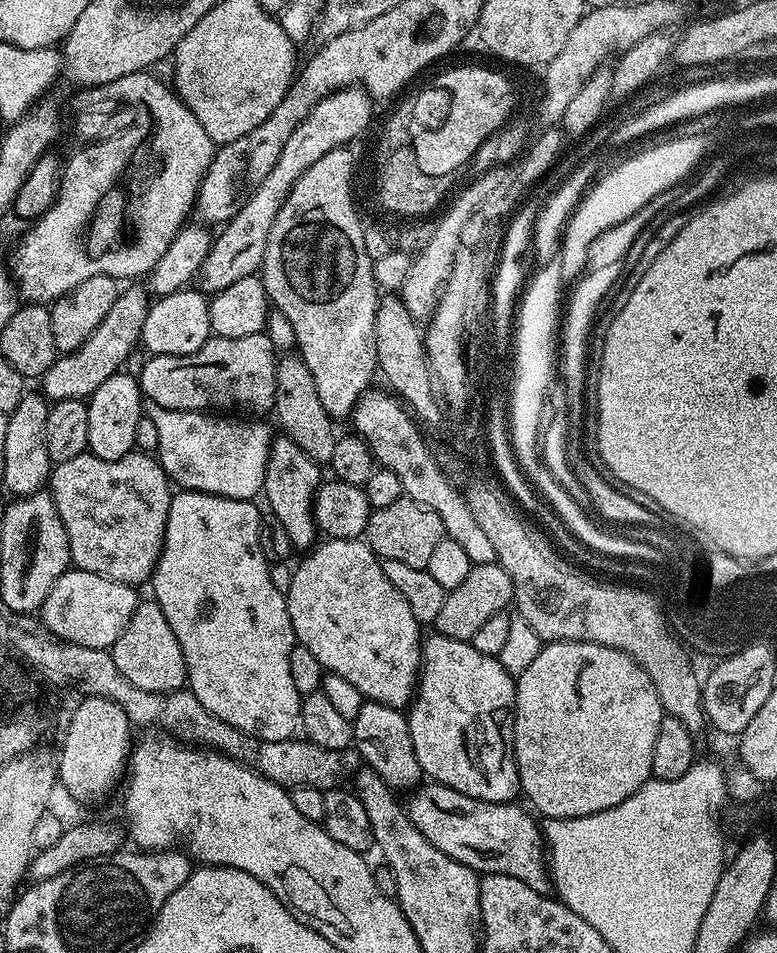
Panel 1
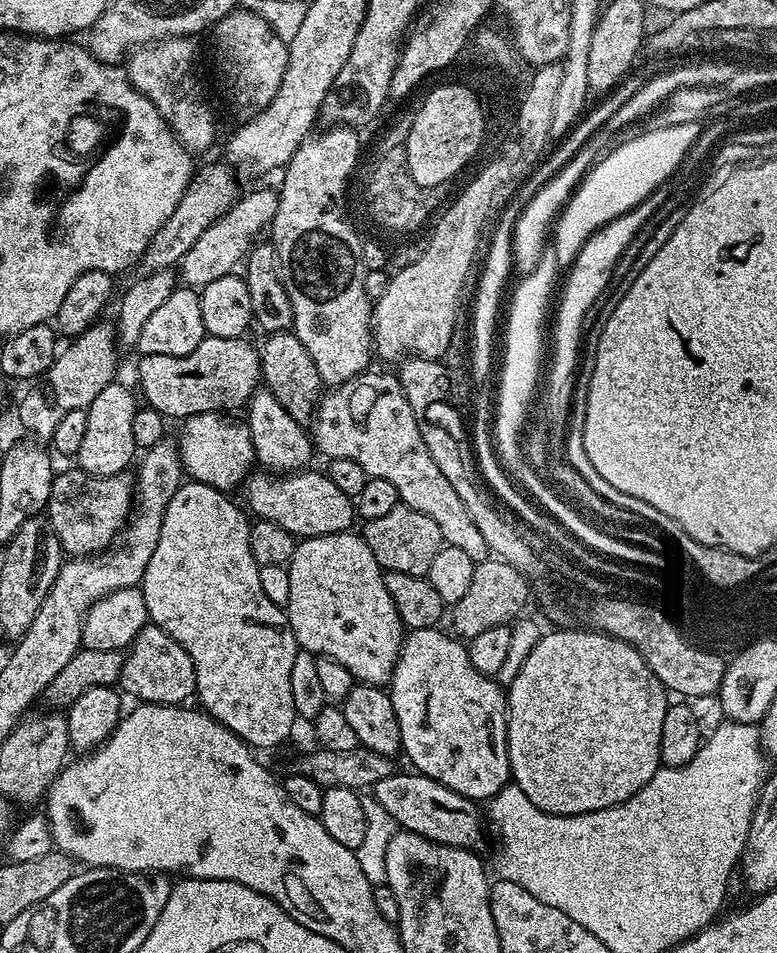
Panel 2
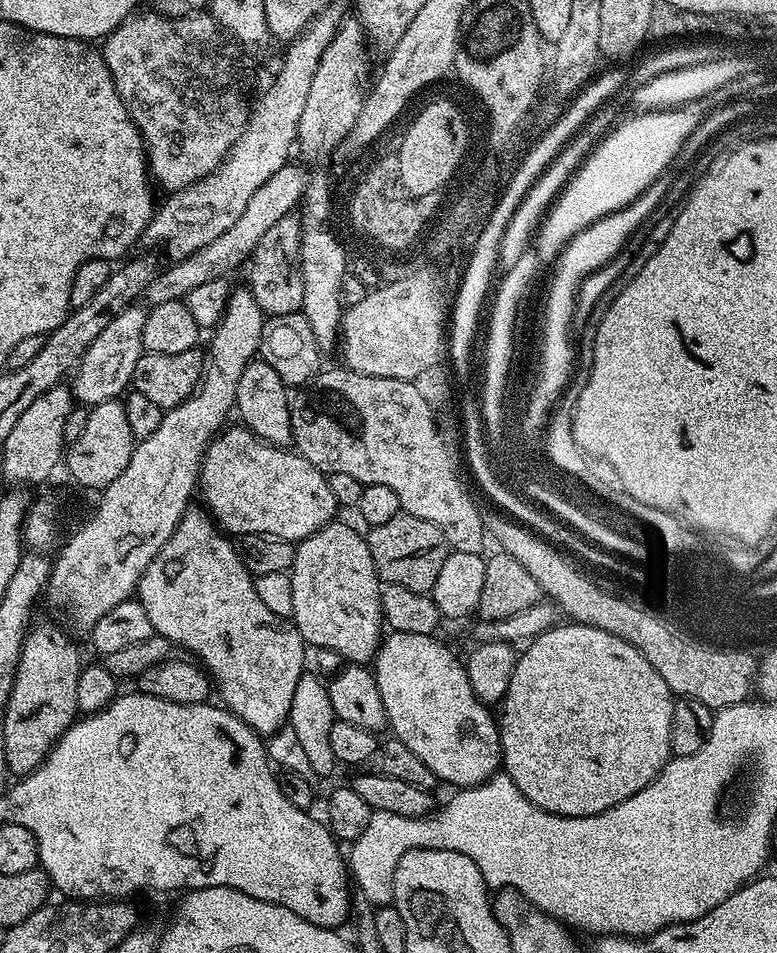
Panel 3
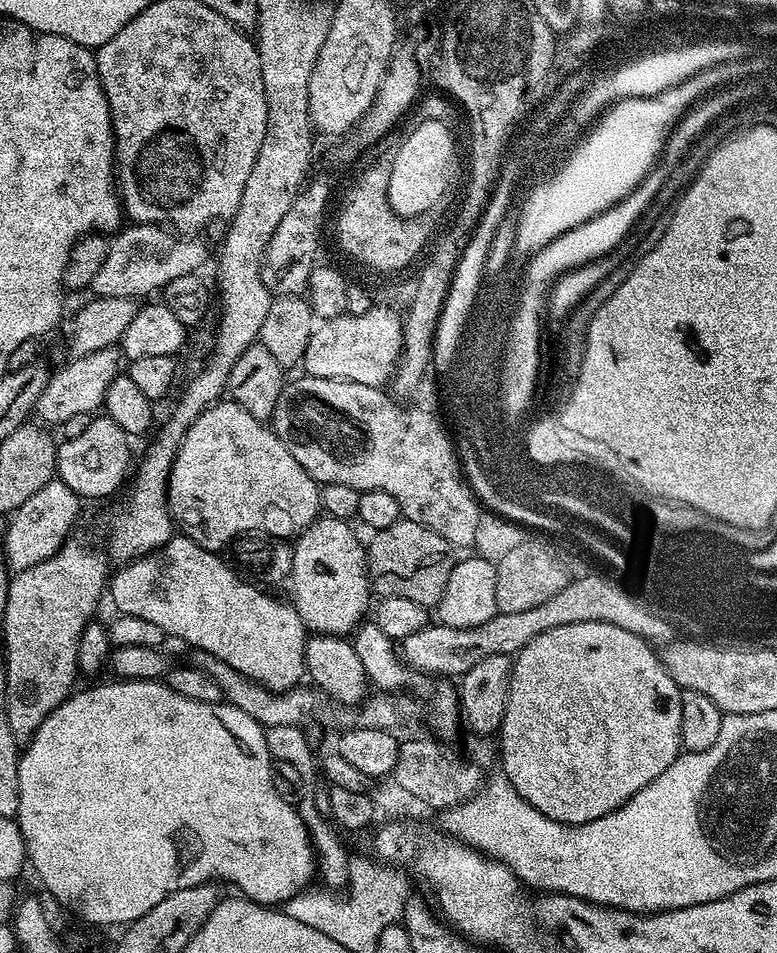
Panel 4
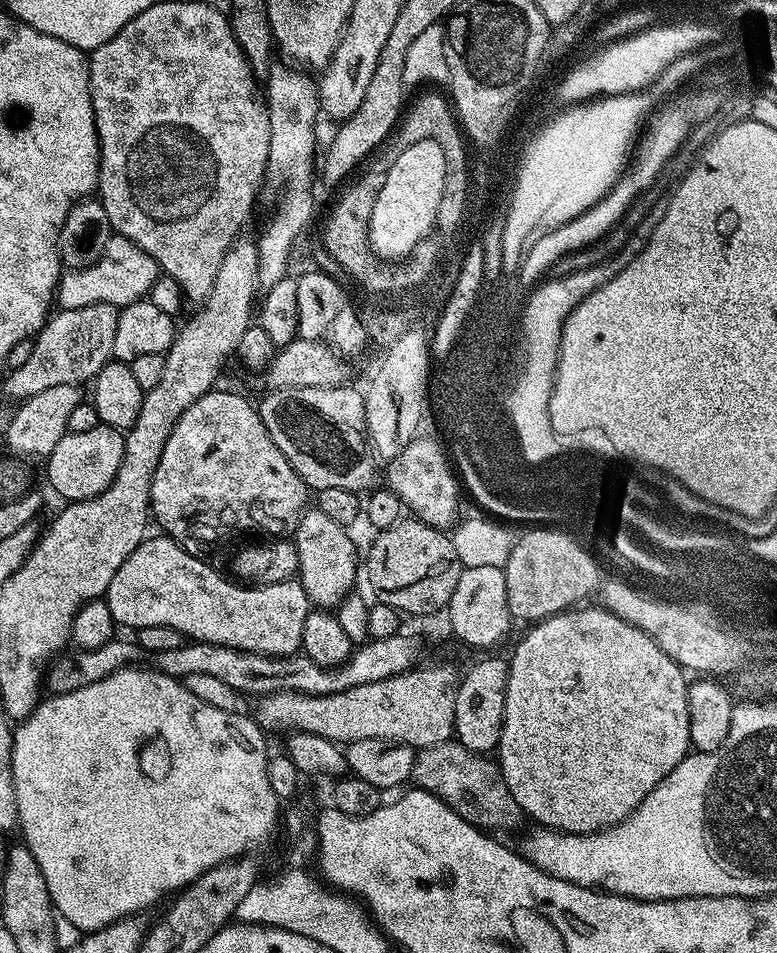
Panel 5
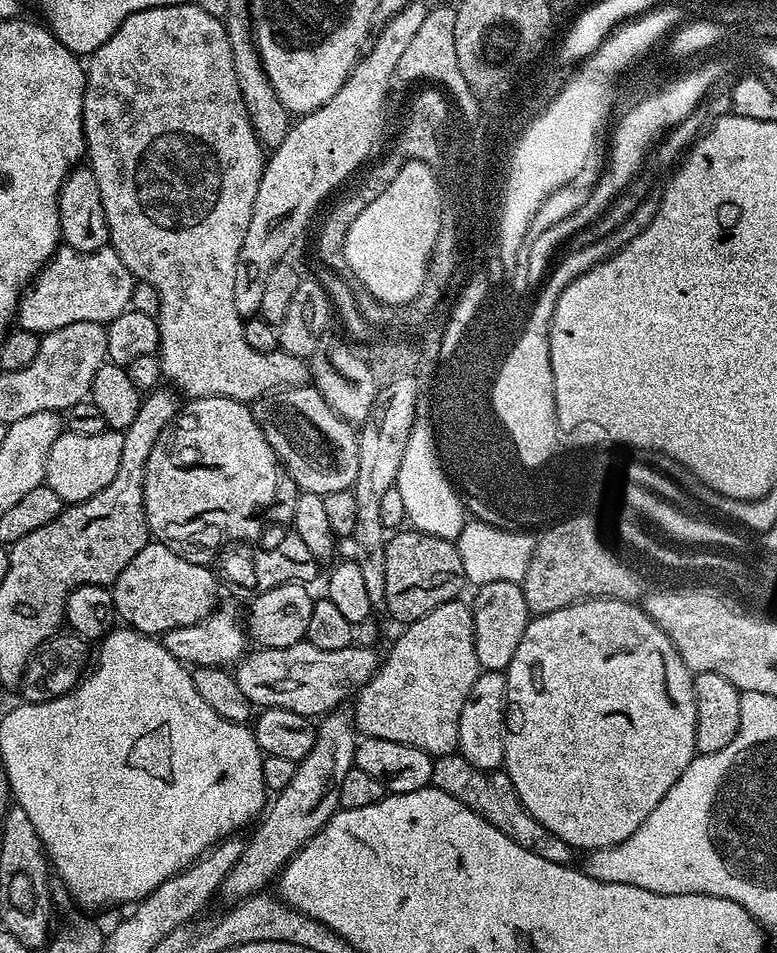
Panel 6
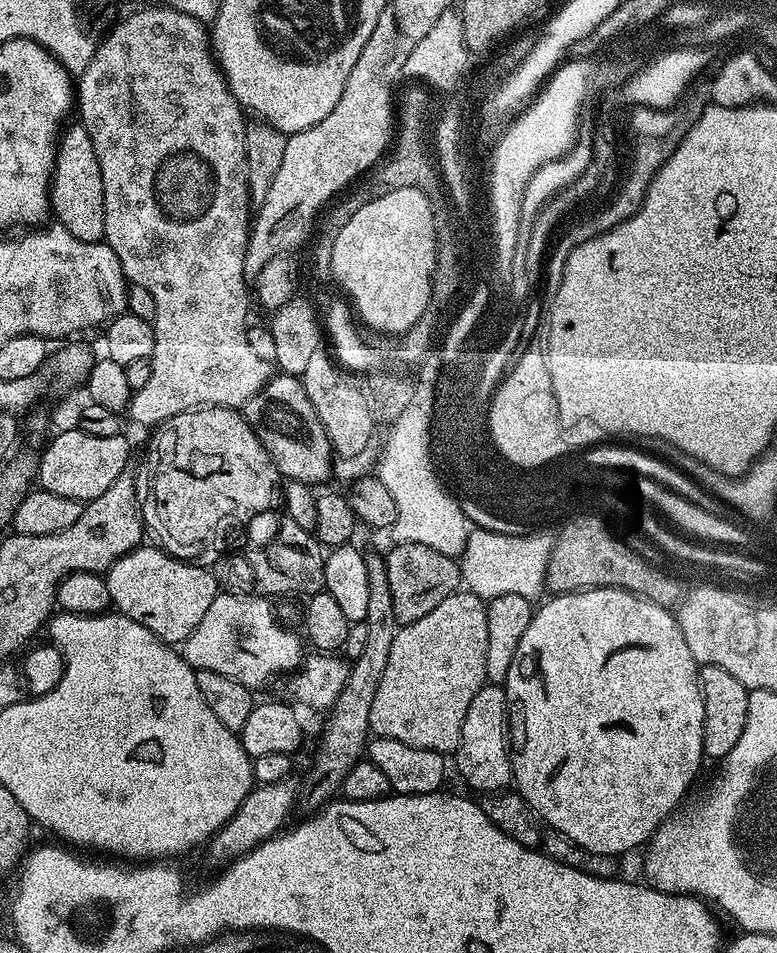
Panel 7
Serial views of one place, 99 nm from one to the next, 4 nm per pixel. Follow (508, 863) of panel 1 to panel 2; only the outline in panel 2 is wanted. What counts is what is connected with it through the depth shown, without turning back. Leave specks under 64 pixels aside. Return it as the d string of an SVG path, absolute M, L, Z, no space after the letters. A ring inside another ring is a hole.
M393 771L391 776L382 778L382 782L376 784L374 795L382 810L386 810L386 814L390 814L390 818L394 818L403 831L425 836L428 840L446 846L479 849L479 844L484 840L484 824L486 828L486 816L481 805L434 782L434 778L407 771Z

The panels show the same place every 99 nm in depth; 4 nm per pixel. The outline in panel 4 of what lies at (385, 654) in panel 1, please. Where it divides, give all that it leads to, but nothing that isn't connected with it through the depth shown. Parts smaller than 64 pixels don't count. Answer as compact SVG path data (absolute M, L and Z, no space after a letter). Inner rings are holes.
M327 514L317 516L316 521L308 528L305 528L299 536L295 537L292 553L294 562L292 563L292 584L291 603L298 610L302 618L305 629L311 630L316 634L325 636L347 637L355 633L360 627L364 616L369 615L370 585L368 583L368 554L365 541L356 537L356 532L352 529L353 525L346 520L339 520Z

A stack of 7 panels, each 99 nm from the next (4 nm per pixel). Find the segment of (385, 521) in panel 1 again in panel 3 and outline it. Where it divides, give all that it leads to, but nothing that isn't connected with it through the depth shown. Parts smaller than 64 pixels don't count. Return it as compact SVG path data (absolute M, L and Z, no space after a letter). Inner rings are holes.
M401 510L390 522L382 526L368 528L366 532L370 558L374 558L376 575L384 584L406 586L406 590L431 593L434 581L442 570L450 551L442 530L423 518L414 518L414 514Z

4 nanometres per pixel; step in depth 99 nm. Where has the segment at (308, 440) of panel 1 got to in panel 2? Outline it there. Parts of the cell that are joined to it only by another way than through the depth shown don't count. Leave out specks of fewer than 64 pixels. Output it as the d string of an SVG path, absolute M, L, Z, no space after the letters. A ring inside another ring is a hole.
M295 331L273 332L266 340L268 341L265 342L264 348L259 349L259 353L260 375L267 391L272 392L274 398L278 398L278 402L282 402L282 406L286 406L286 414L290 414L290 418L294 418L294 422L305 426L311 425L316 414L318 401L322 396L320 375L318 374L318 366L314 366L314 358L310 358L309 351L306 350L306 346L302 346Z

